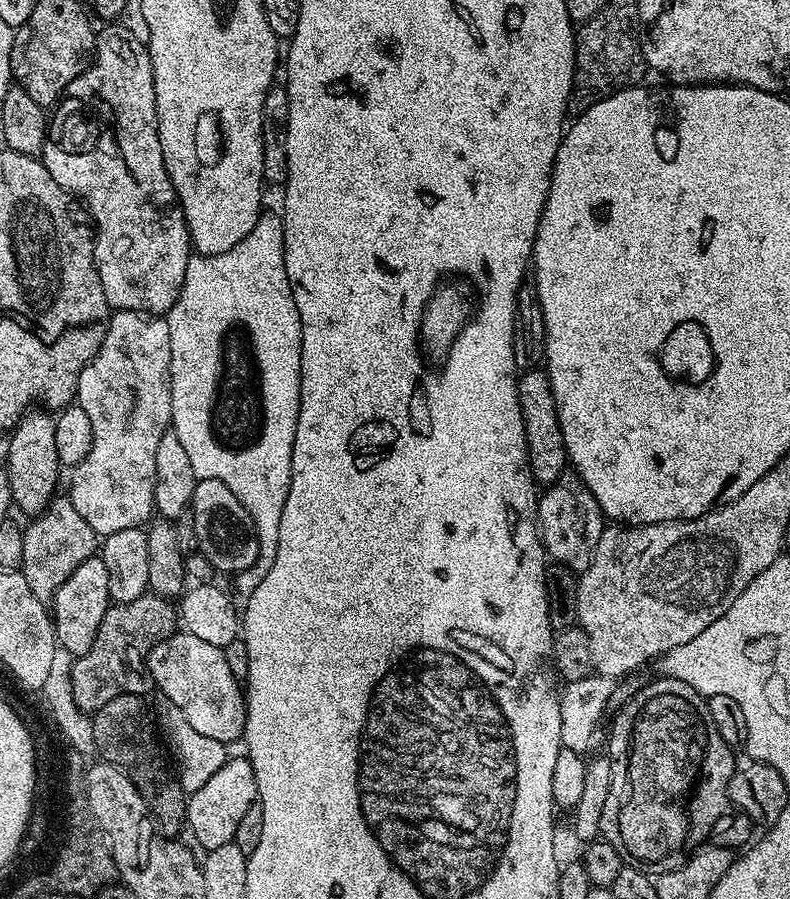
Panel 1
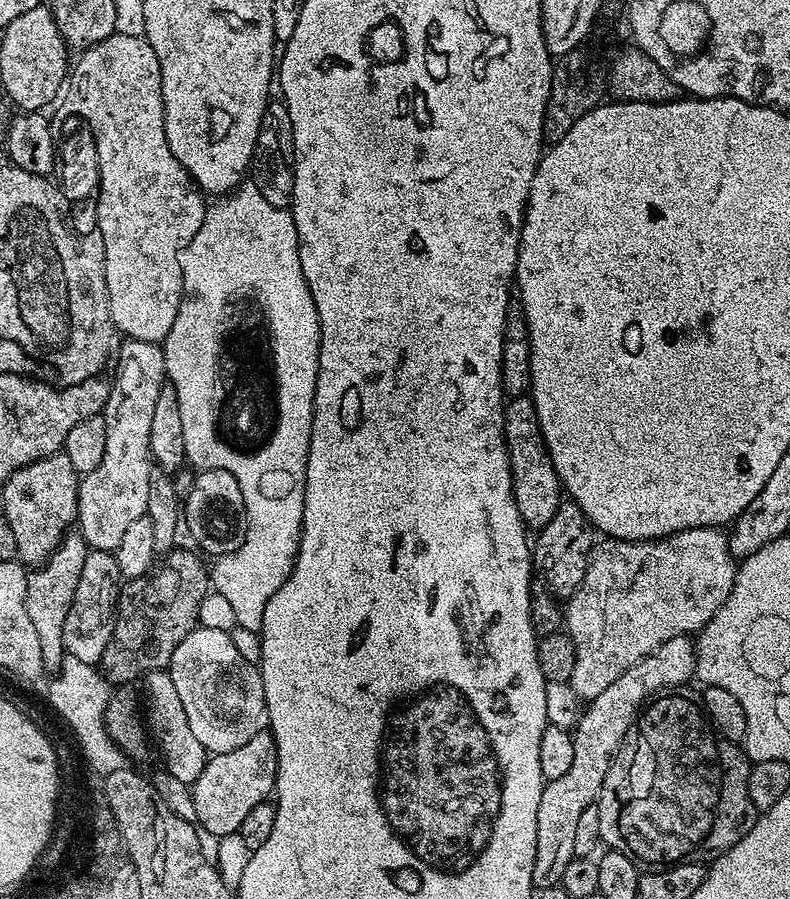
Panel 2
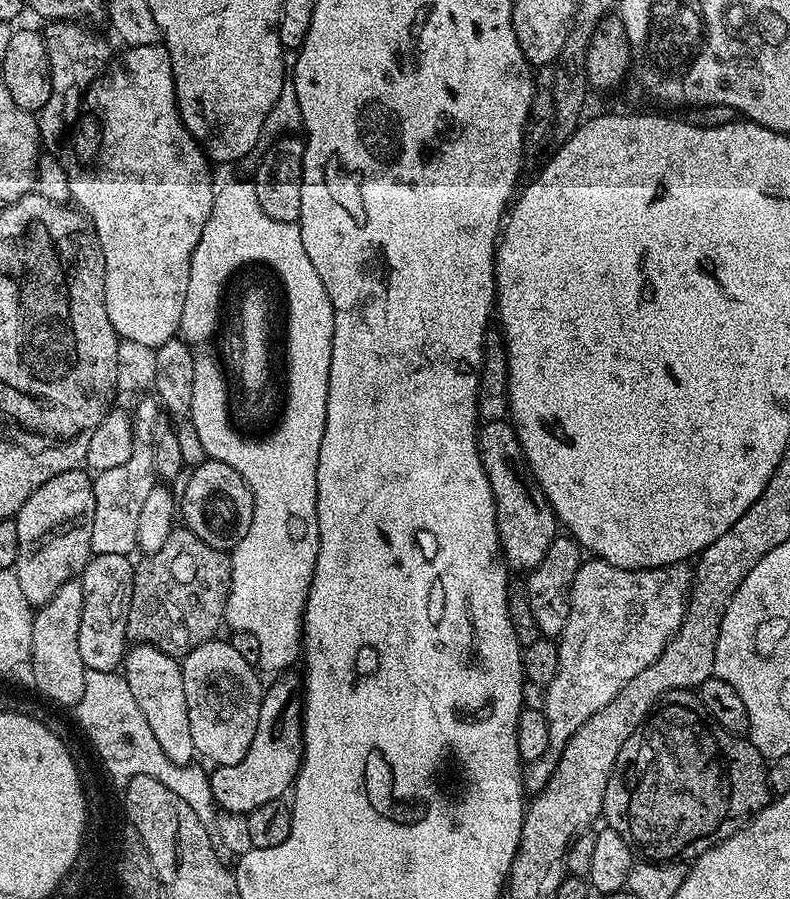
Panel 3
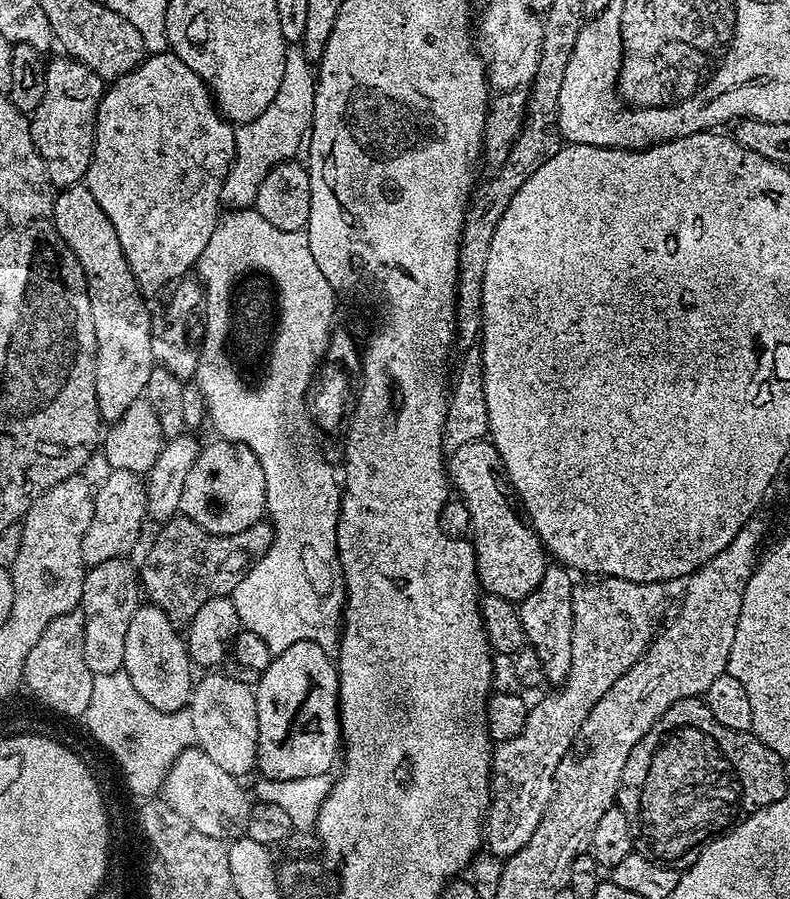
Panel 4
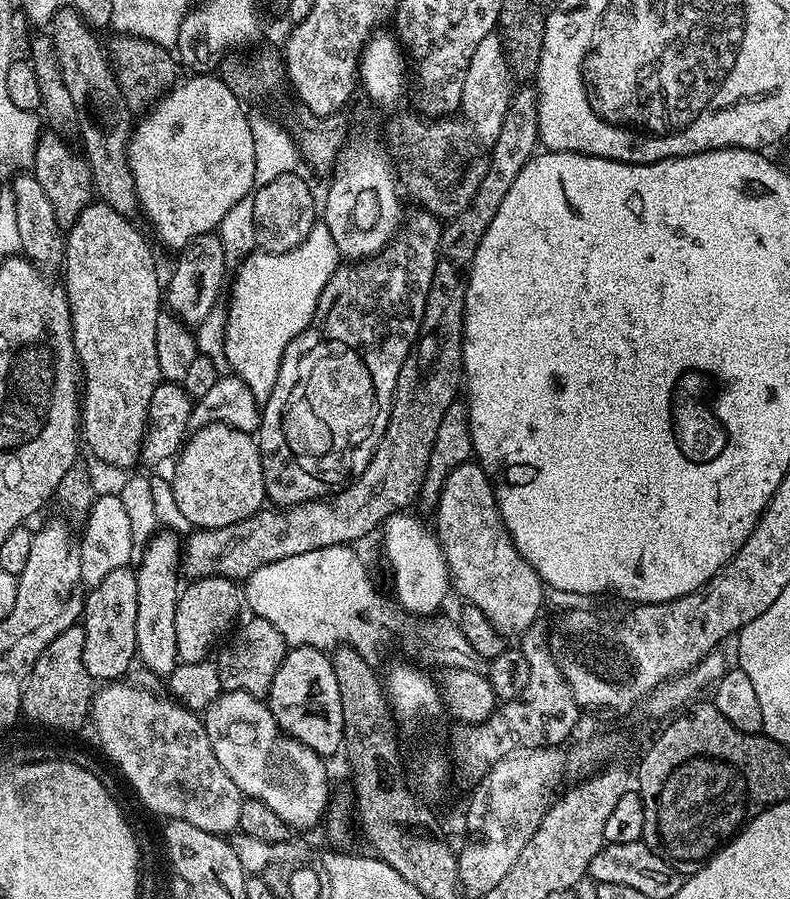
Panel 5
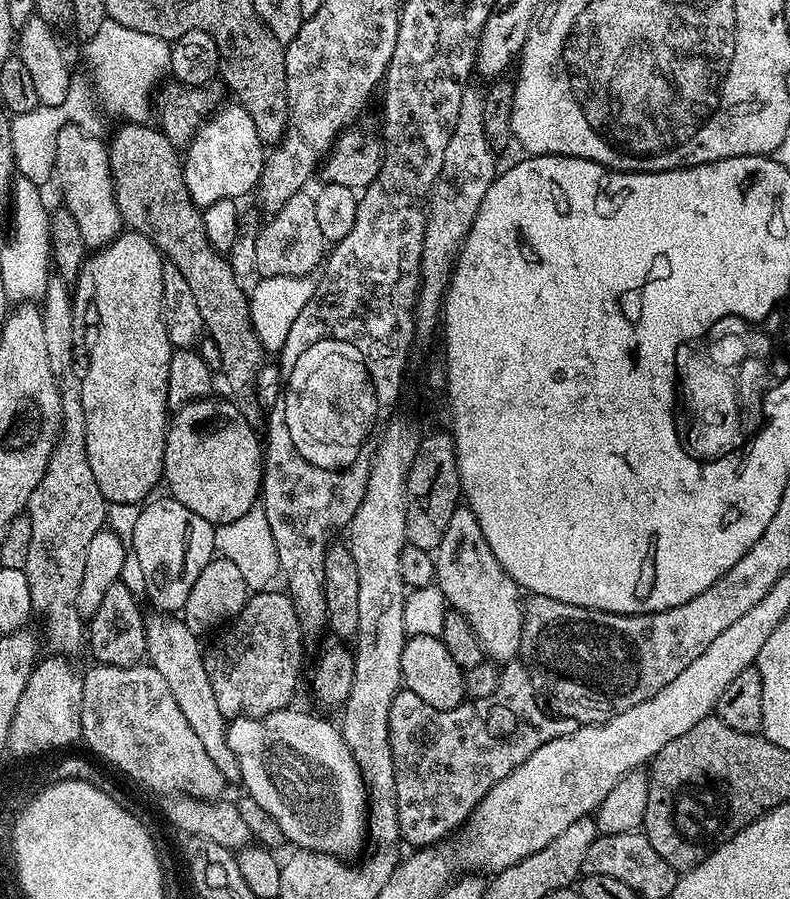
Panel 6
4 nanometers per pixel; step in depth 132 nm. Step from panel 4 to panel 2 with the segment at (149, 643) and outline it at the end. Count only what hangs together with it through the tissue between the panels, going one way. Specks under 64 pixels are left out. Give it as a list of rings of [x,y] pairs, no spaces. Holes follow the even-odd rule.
[[[157,670],[149,672],[143,677],[142,685],[148,691],[146,696],[146,728],[151,739],[160,747],[160,752],[164,755],[164,764],[167,775],[178,778],[178,782],[192,785],[202,774],[204,763],[207,762],[209,753],[204,751],[202,742],[194,738],[190,731],[190,722],[186,722],[186,709],[182,707],[182,701],[178,699],[178,690],[174,690],[174,682],[170,678],[167,670]]]

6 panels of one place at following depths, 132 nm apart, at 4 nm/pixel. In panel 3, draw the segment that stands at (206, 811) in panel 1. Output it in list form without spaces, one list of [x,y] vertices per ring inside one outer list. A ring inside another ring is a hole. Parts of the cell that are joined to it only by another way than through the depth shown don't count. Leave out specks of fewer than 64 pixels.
[[[292,674],[281,675],[267,685],[262,710],[258,710],[258,730],[249,739],[246,758],[211,769],[212,799],[215,807],[225,813],[247,814],[258,810],[266,802],[281,799],[296,782],[304,757],[302,680],[299,675],[288,675]]]

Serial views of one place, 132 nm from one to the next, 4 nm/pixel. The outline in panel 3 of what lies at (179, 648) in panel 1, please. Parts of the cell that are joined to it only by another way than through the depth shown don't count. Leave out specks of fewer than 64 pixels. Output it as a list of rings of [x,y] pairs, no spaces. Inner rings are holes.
[[[213,638],[190,648],[180,666],[182,690],[186,690],[186,710],[190,714],[190,738],[197,753],[213,760],[211,763],[216,766],[242,762],[242,758],[246,758],[249,739],[254,730],[258,730],[258,710],[262,710],[262,698],[266,691],[265,685],[260,685],[261,673],[254,667],[253,661],[242,658],[242,654],[238,654],[227,639],[220,639]]]

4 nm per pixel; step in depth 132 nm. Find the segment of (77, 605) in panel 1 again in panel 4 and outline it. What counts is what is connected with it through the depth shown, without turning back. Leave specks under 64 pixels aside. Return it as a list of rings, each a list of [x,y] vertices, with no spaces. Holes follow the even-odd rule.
[[[121,558],[98,562],[85,571],[79,611],[84,614],[84,649],[86,666],[93,676],[114,674],[124,667],[126,658],[126,630],[134,610],[142,603],[142,585],[131,559]]]

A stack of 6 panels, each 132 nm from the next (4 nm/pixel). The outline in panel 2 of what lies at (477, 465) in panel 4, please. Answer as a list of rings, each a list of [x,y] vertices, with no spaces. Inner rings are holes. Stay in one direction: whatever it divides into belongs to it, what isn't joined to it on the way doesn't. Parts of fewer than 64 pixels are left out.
[[[531,395],[513,396],[504,405],[504,440],[508,443],[508,457],[512,471],[512,489],[514,502],[518,506],[518,514],[522,514],[522,522],[532,530],[539,530],[548,525],[550,518],[554,518],[557,508],[562,503],[562,489],[560,479],[550,462],[548,448],[544,445],[542,430],[538,422],[536,407]]]

